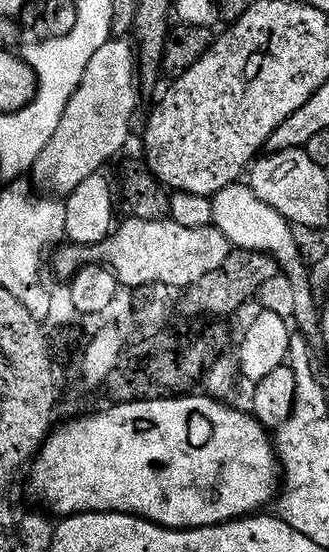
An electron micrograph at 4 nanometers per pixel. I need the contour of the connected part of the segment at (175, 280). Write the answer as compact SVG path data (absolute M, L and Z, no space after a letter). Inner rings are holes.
M125 220L125 225L115 230L103 245L73 245L64 243L51 254L50 269L60 277L71 279L85 267L103 262L116 275L125 290L131 291L143 285L168 285L174 291L183 291L198 283L210 271L218 271L226 263L230 252L228 240L215 227L190 229L178 227L167 221Z

